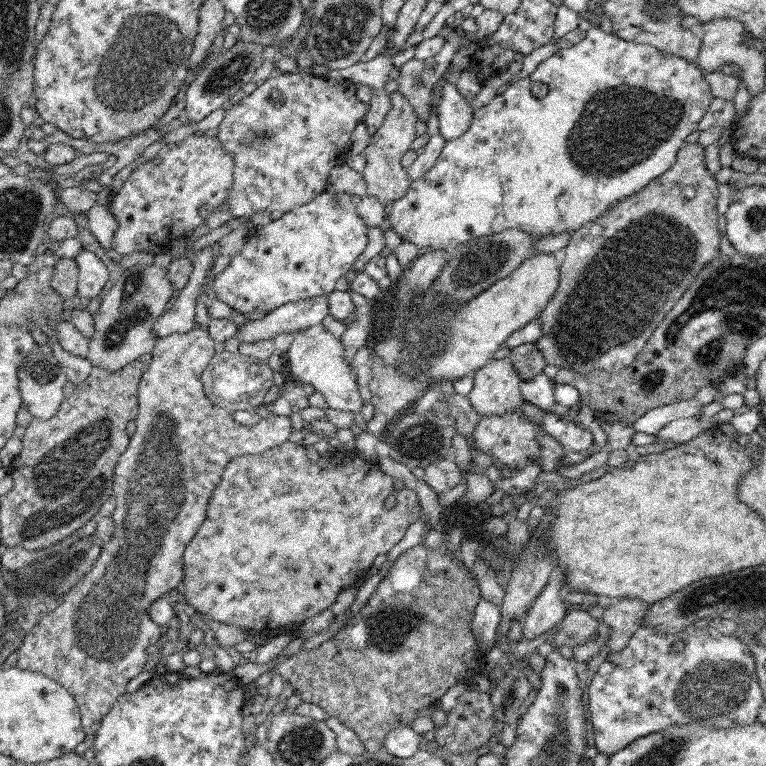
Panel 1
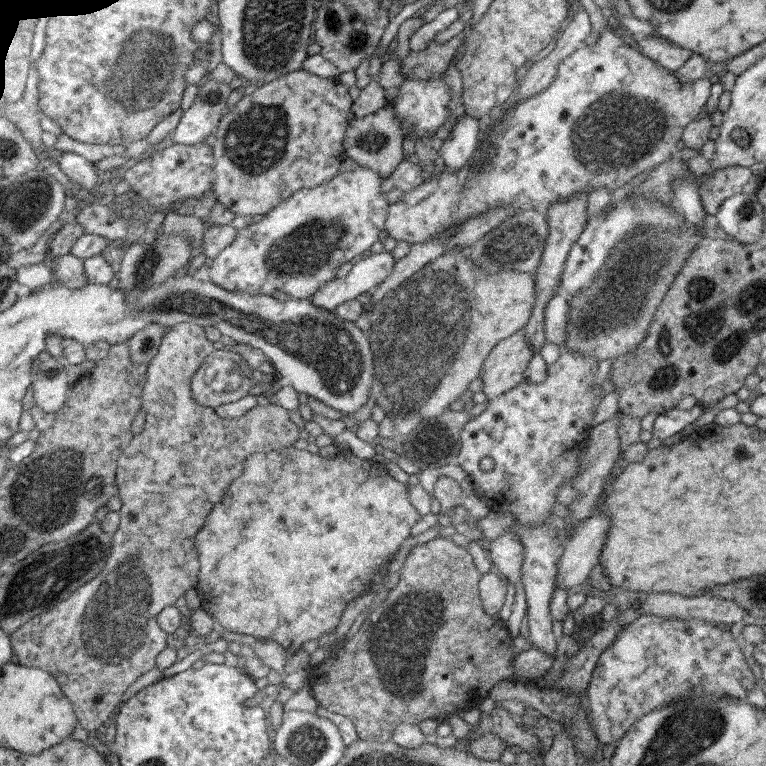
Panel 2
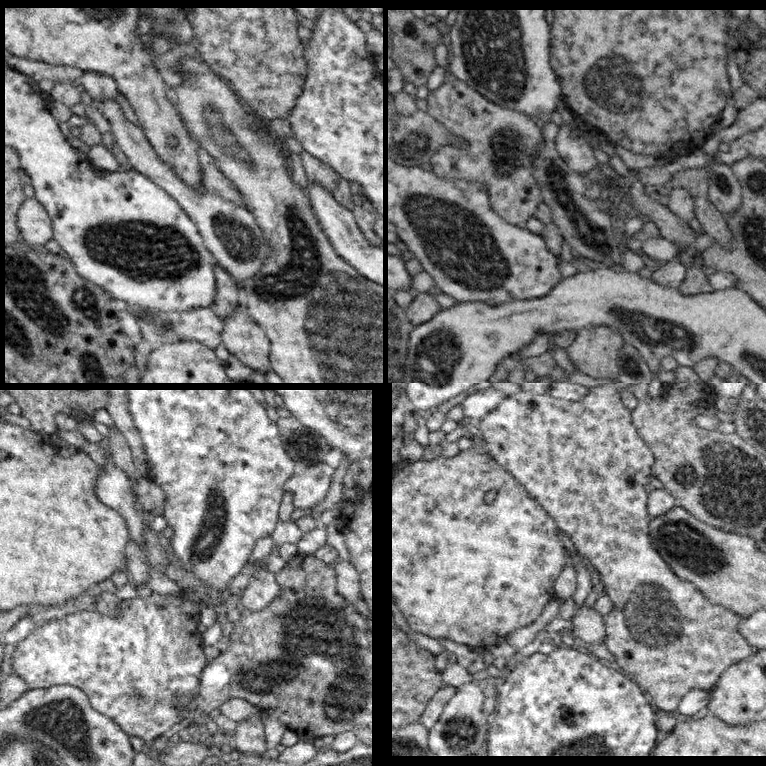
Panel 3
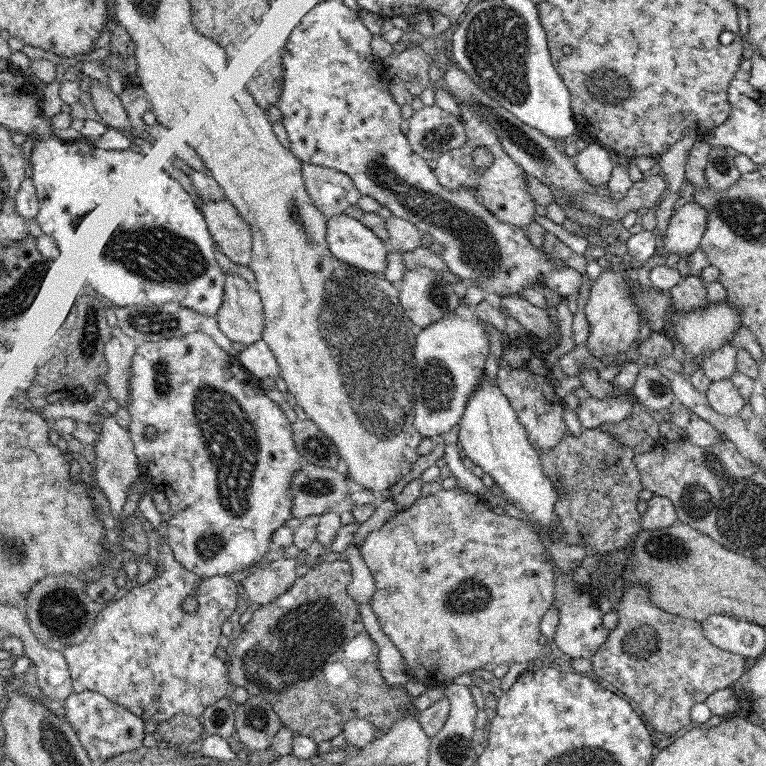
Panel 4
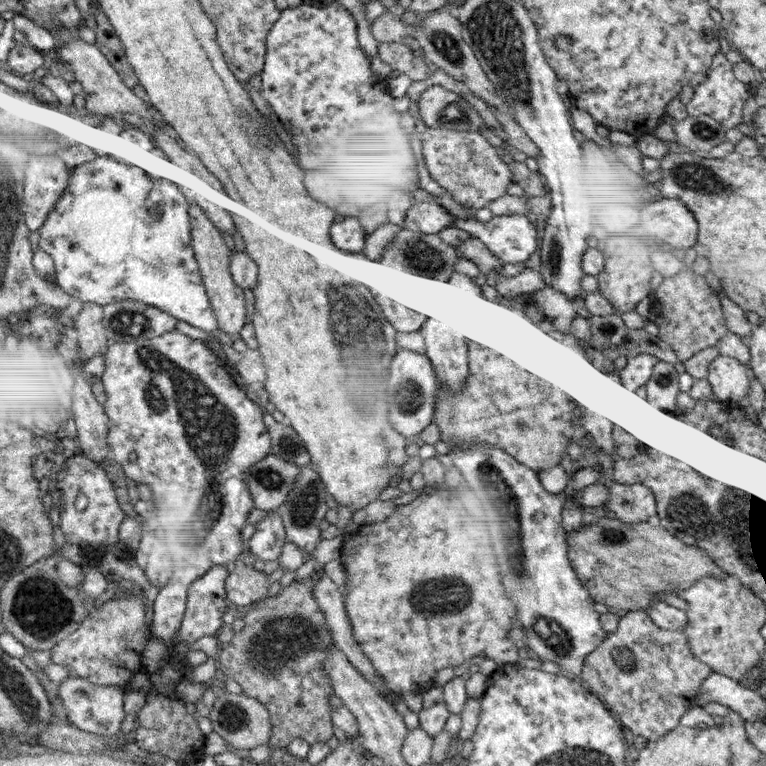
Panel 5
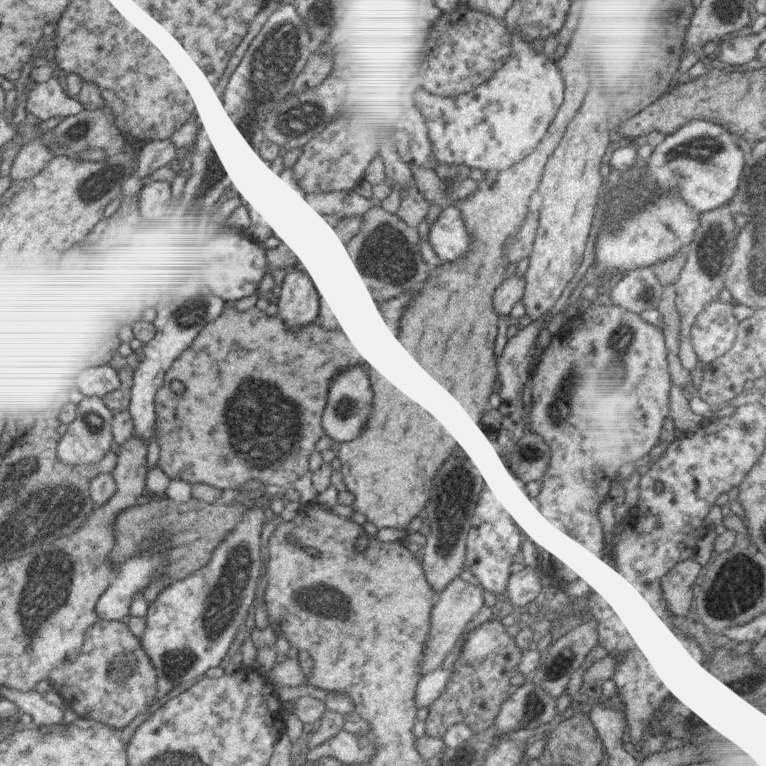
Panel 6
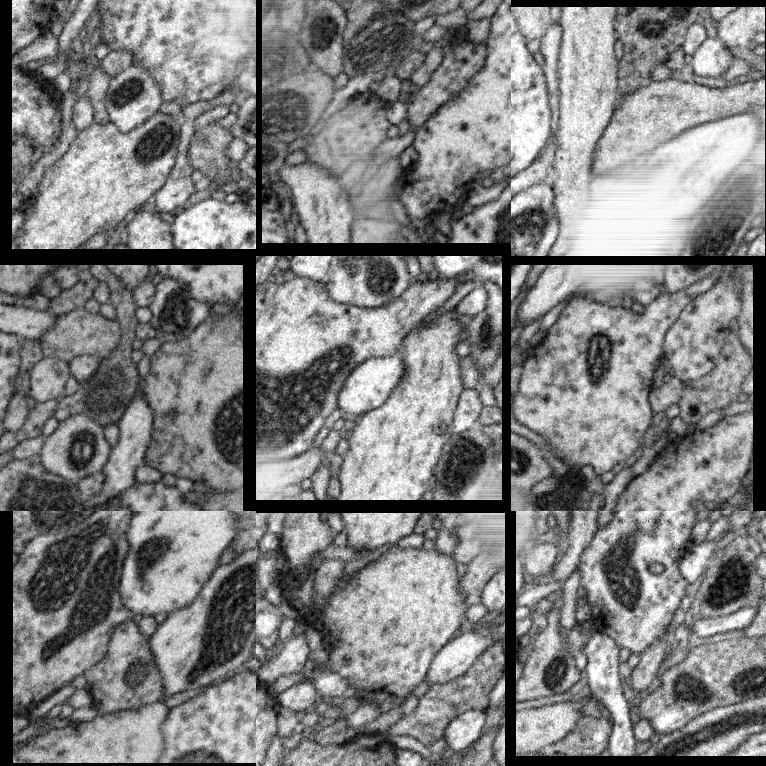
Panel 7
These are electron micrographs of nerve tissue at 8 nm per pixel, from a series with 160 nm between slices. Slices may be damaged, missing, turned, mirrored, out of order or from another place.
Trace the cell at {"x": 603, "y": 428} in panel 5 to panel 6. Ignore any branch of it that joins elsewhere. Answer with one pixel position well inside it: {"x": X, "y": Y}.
{"x": 33, "y": 615}

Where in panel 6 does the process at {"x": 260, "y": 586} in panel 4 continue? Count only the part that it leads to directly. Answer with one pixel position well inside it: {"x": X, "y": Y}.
{"x": 522, "y": 586}

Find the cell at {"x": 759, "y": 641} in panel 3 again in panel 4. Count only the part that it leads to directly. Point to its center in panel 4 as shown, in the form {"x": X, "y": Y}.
{"x": 747, "y": 641}

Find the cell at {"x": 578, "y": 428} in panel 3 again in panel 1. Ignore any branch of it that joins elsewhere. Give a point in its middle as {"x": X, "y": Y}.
{"x": 96, "y": 641}

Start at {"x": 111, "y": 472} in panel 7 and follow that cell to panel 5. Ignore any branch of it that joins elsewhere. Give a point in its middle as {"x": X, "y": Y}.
{"x": 501, "y": 33}

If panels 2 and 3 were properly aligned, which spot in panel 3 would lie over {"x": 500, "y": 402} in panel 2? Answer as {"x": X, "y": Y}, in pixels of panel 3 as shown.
{"x": 254, "y": 409}

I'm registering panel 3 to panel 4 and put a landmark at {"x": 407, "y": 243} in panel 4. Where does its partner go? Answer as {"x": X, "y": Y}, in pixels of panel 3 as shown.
{"x": 403, "y": 245}

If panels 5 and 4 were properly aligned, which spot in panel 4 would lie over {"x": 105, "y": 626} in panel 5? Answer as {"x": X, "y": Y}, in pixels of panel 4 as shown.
{"x": 120, "y": 627}

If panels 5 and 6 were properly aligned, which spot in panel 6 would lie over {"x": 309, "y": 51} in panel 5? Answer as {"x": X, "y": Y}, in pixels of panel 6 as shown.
{"x": 471, "y": 41}

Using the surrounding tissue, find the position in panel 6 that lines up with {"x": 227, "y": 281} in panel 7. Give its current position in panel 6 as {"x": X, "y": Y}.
{"x": 222, "y": 287}

